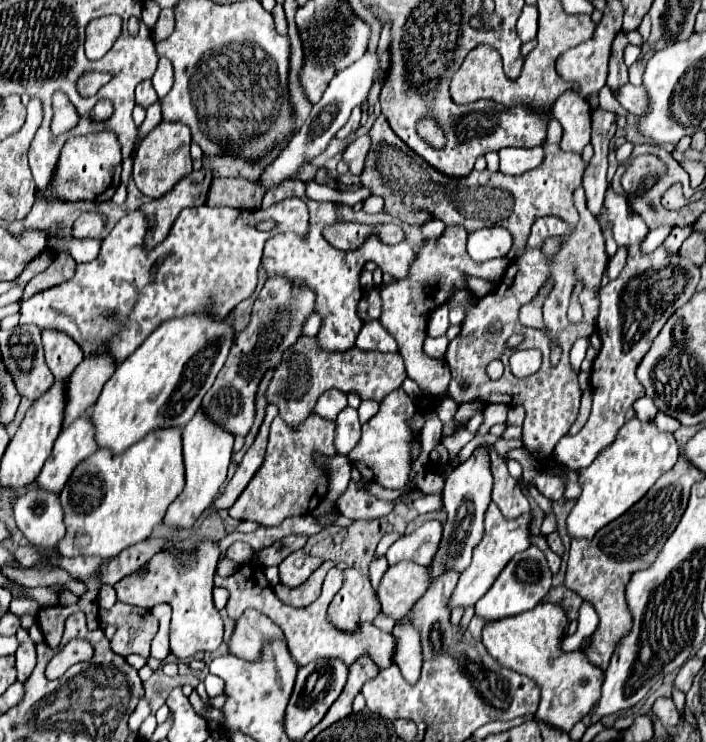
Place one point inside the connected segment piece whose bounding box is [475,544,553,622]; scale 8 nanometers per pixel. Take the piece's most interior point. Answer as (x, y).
(526, 579)

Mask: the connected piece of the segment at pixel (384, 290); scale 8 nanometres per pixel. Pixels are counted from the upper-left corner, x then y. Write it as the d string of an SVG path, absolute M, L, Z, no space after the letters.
M447 226L443 236L439 236L437 240L429 240L419 248L415 260L411 262L409 276L405 276L403 280L393 280L387 286L381 286L383 314L379 322L397 340L399 354L405 360L407 376L415 380L417 386L423 390L423 394L433 400L445 398L451 372L444 359L429 358L423 352L423 342L427 338L427 320L431 312L447 304L455 290L467 290L467 276L477 276L483 280L495 280L495 278L499 280L509 266L507 258L487 260L481 264L471 260L471 256L465 250L465 242L467 242L465 228Z

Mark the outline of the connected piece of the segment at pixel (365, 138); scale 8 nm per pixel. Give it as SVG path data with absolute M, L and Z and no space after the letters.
M363 134L359 136L355 142L351 142L343 154L343 160L349 164L349 172L351 174L361 174L363 172L363 164L365 164L365 158L367 158L367 152L371 148L371 138L369 134Z

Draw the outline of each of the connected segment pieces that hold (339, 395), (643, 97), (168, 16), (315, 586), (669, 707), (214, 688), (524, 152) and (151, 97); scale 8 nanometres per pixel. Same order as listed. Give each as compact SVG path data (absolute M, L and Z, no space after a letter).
M331 390L327 394L323 394L317 400L317 406L313 408L313 414L323 416L325 420L335 420L337 414L347 406L347 396L339 390Z
M627 84L615 92L615 98L627 112L635 116L643 116L643 112L647 112L647 90L641 86Z
M161 10L159 20L157 20L157 24L155 24L153 32L151 32L151 38L155 42L161 42L163 38L167 38L173 32L173 22L175 22L173 20L173 10Z
M329 560L323 563L323 566L305 582L301 584L299 588L287 588L283 584L277 584L275 586L275 594L289 606L295 606L295 608L302 608L312 604L321 593L323 584L323 578L329 570L329 564L331 568L337 566L337 560Z
M659 698L653 704L653 714L663 722L663 726L679 726L681 724L681 712L675 708L671 698Z
M209 674L207 678L205 678L205 688L207 688L207 696L209 698L213 698L213 696L217 696L217 694L221 694L223 692L223 684L221 684L223 680L219 680L217 676L213 676L213 674Z
M543 146L537 148L537 154L527 148L503 148L503 150L499 150L501 172L519 176L523 172L529 172L531 168L537 168L543 162L543 156L545 156Z
M145 80L145 82L141 82L139 86L137 86L137 98L135 98L135 104L137 106L141 106L141 108L149 108L151 104L155 104L157 102L157 94L155 94L155 90L153 90L153 84L151 84L151 80Z

